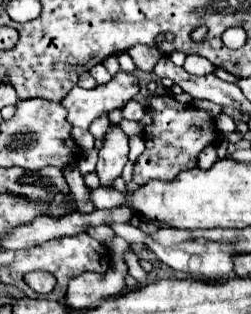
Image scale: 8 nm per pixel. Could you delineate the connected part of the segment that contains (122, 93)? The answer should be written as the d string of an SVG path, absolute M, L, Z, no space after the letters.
M118 71L110 83L98 85L94 89L74 87L62 105L68 107L68 119L74 127L88 129L90 123L104 111L122 109L140 91L138 79L130 73Z

